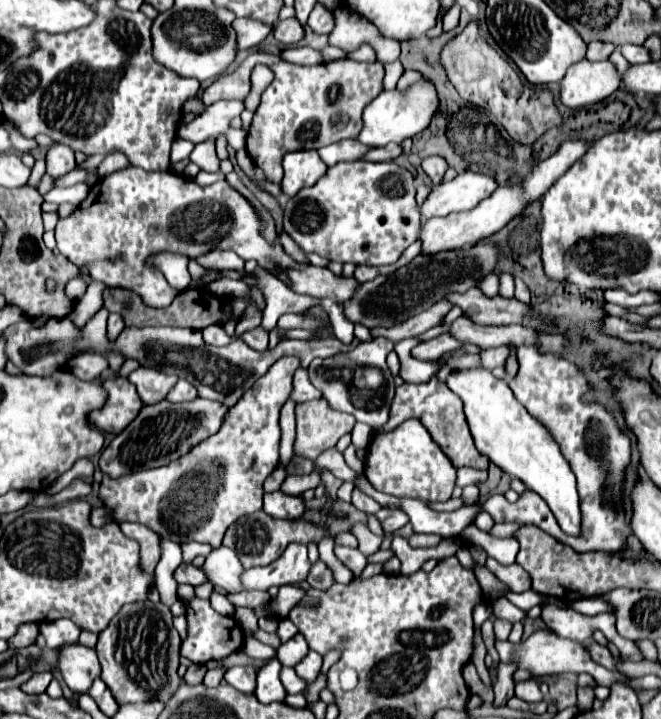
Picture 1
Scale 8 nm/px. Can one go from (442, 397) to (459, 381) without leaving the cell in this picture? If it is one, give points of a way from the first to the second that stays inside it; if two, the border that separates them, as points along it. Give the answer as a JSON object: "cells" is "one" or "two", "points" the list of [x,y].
{"cells":"two","points":[[445,383],[463,402],[464,416],[466,417],[474,444],[480,451],[480,454],[488,457],[490,461]]}

